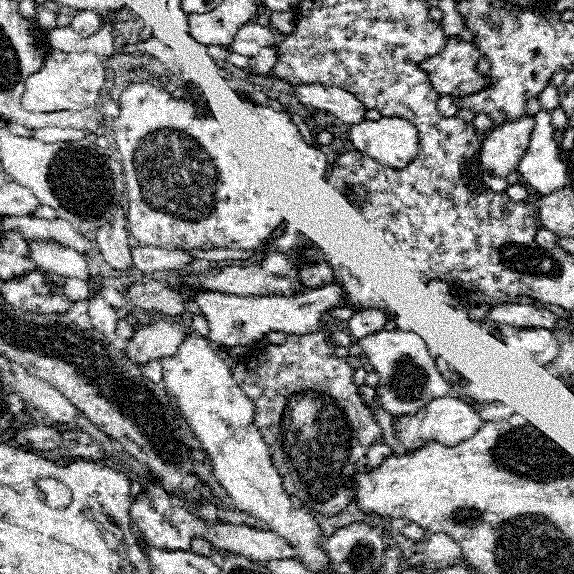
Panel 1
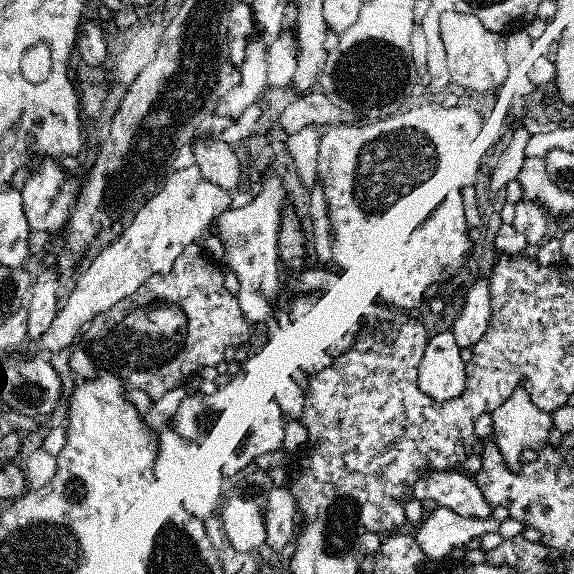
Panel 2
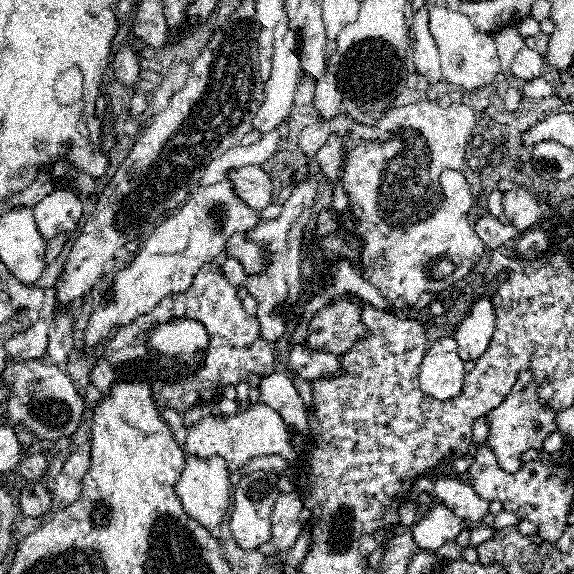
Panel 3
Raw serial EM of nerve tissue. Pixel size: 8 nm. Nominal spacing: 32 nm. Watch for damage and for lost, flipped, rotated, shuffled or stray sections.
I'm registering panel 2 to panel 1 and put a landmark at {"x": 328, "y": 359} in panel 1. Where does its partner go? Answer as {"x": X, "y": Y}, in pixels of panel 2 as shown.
{"x": 220, "y": 336}

